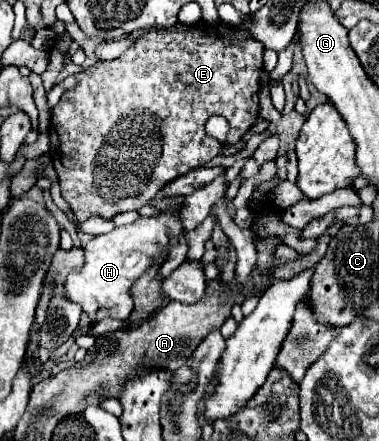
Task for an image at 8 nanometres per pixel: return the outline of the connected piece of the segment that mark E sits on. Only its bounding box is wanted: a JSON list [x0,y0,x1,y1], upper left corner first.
[50,21,264,223]

